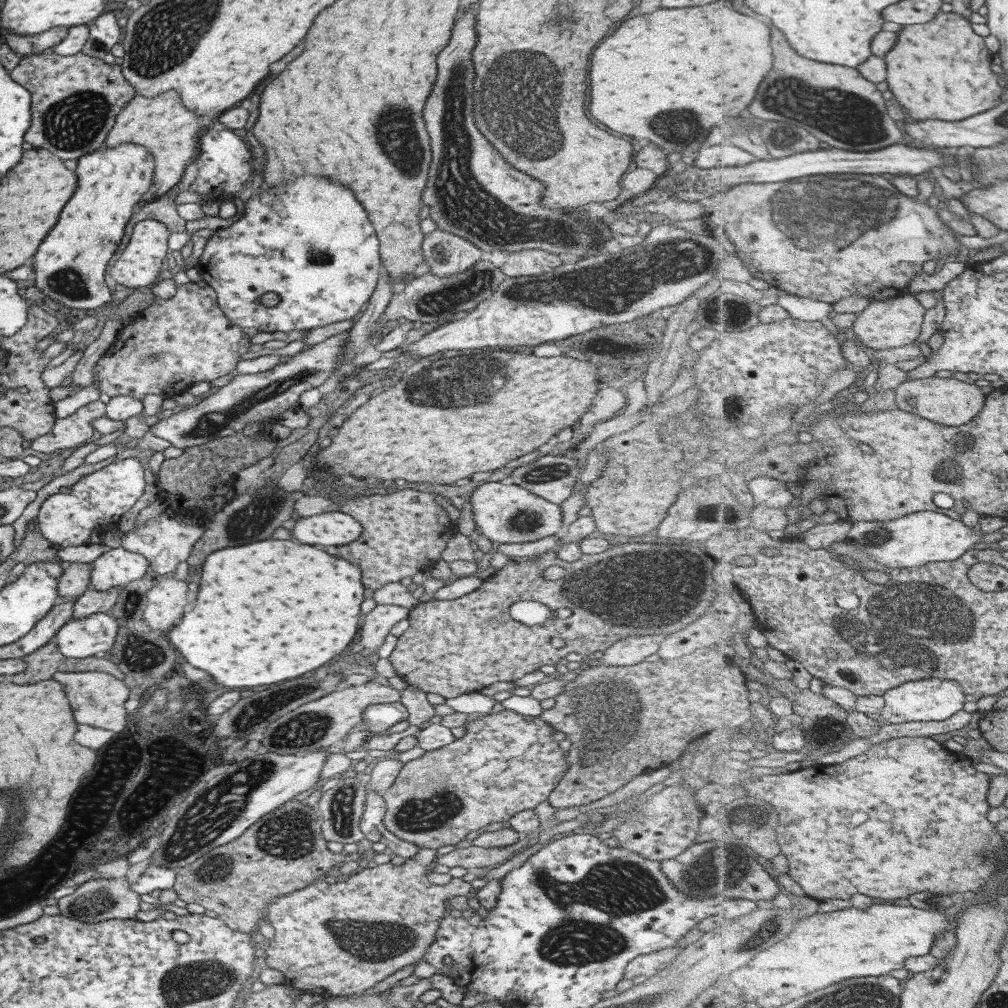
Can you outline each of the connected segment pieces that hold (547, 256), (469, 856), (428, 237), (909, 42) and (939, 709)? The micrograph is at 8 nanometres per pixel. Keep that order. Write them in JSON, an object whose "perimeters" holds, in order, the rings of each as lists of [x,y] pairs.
{"perimeters":[[[[525,249],[507,253],[507,258],[500,267],[506,277],[535,276],[551,273],[562,264],[558,256],[539,249]]],[[[521,837],[517,843],[490,849],[481,849],[469,845],[466,848],[454,849],[451,852],[441,855],[435,858],[435,861],[449,868],[462,866],[463,868],[472,870],[477,869],[479,866],[489,867],[490,865],[502,863],[513,857],[513,852],[519,850],[525,844],[527,844],[527,840]]],[[[436,229],[424,235],[421,243],[423,262],[437,277],[463,273],[484,258],[481,251],[461,237]]],[[[939,13],[931,22],[905,26],[899,32],[897,46],[885,56],[889,66],[889,86],[895,92],[895,98],[909,110],[915,121],[927,119],[945,119],[962,121],[976,114],[995,108],[1001,104],[1001,94],[1006,89],[1002,76],[991,70],[991,54],[985,46],[985,38],[973,30],[972,22],[953,13]]],[[[925,678],[922,680],[915,680],[907,682],[898,688],[889,690],[883,698],[885,699],[885,706],[883,706],[880,714],[880,719],[883,719],[887,724],[904,724],[907,722],[929,722],[929,721],[943,721],[947,718],[953,717],[959,710],[963,710],[965,706],[965,692],[959,686],[959,682],[955,680],[941,680],[939,678]]]]}

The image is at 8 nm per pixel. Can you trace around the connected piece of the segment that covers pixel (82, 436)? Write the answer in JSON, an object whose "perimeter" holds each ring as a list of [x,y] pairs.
{"perimeter":[[[89,402],[65,418],[55,418],[51,430],[31,440],[28,447],[43,454],[56,453],[60,445],[79,447],[93,431],[90,420],[103,417],[104,412],[103,402]]]}

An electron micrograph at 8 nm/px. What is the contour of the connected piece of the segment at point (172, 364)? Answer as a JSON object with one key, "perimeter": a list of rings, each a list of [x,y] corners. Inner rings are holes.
{"perimeter":[[[191,281],[177,285],[171,298],[154,299],[147,308],[135,314],[132,321],[121,334],[121,348],[119,336],[116,336],[115,348],[105,351],[93,367],[99,381],[99,392],[107,394],[110,398],[122,396],[141,400],[148,394],[172,396],[182,393],[193,382],[209,383],[219,376],[225,376],[236,368],[239,356],[247,352],[249,341],[258,333],[256,329],[245,330],[235,326],[218,307],[214,290],[208,285],[199,287]]]}

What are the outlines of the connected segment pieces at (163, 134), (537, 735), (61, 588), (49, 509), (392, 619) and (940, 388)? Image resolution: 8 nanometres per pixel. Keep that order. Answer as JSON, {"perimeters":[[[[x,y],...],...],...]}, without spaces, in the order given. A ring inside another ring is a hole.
{"perimeters":[[[[173,89],[153,98],[135,94],[115,115],[103,146],[114,147],[125,143],[141,145],[152,154],[154,160],[153,186],[148,188],[149,194],[145,194],[145,198],[141,196],[142,203],[144,200],[146,203],[151,202],[168,193],[179,182],[185,166],[193,162],[193,158],[198,154],[198,138],[206,128],[203,122],[199,122],[199,118],[200,116],[193,114],[179,102],[177,91]]],[[[503,710],[496,714],[488,714],[485,717],[477,718],[475,722],[465,724],[465,734],[461,738],[454,739],[446,746],[426,751],[421,758],[411,760],[406,764],[402,764],[400,773],[397,773],[396,779],[391,783],[391,786],[382,794],[382,799],[385,803],[385,810],[383,816],[383,827],[391,835],[399,838],[399,840],[414,844],[419,848],[439,848],[439,846],[455,845],[470,832],[477,831],[484,826],[493,822],[508,821],[516,812],[531,809],[533,810],[540,802],[547,800],[548,794],[553,790],[553,787],[560,782],[560,778],[566,774],[569,764],[567,763],[567,756],[558,748],[558,744],[554,741],[553,735],[555,729],[548,723],[545,723],[540,716],[520,716],[509,710]],[[501,738],[505,740],[505,744],[493,744],[493,740]]],[[[64,563],[61,576],[57,583],[57,602],[68,598],[77,598],[89,589],[90,567],[89,563]]],[[[136,457],[117,459],[67,487],[69,493],[57,492],[45,498],[36,516],[39,532],[56,548],[86,544],[91,532],[103,534],[108,530],[117,530],[118,518],[137,502],[144,486],[141,462]]],[[[377,605],[367,616],[363,622],[363,628],[359,632],[359,642],[363,646],[361,656],[368,657],[371,652],[381,646],[383,638],[387,636],[389,629],[393,624],[408,618],[409,610],[396,605]]],[[[929,377],[909,380],[895,388],[896,408],[947,426],[963,426],[971,422],[985,406],[985,394],[979,386],[957,378]]]]}

